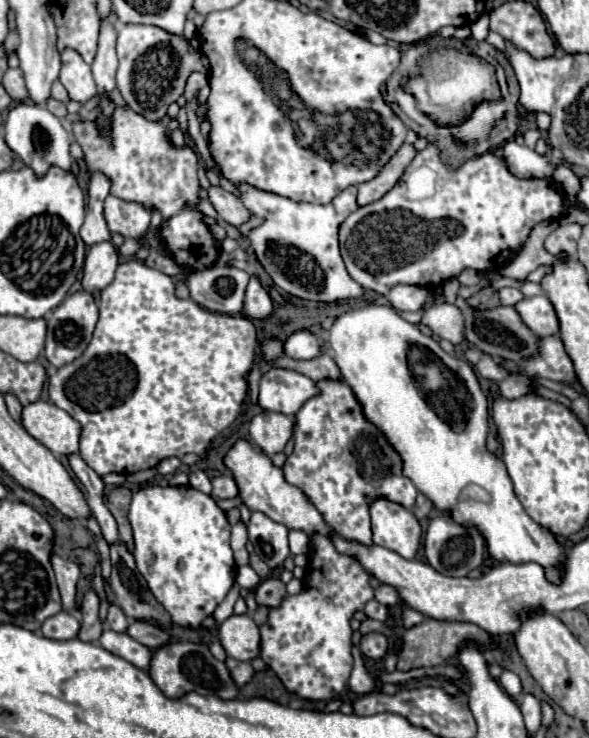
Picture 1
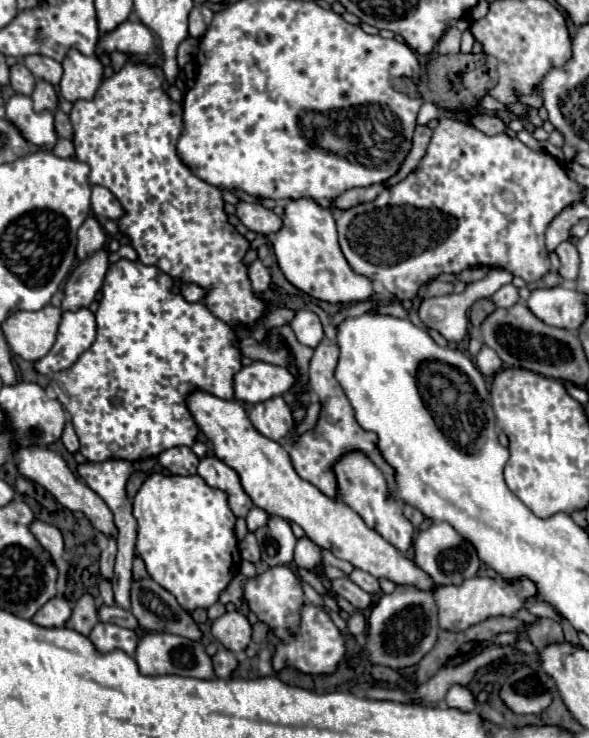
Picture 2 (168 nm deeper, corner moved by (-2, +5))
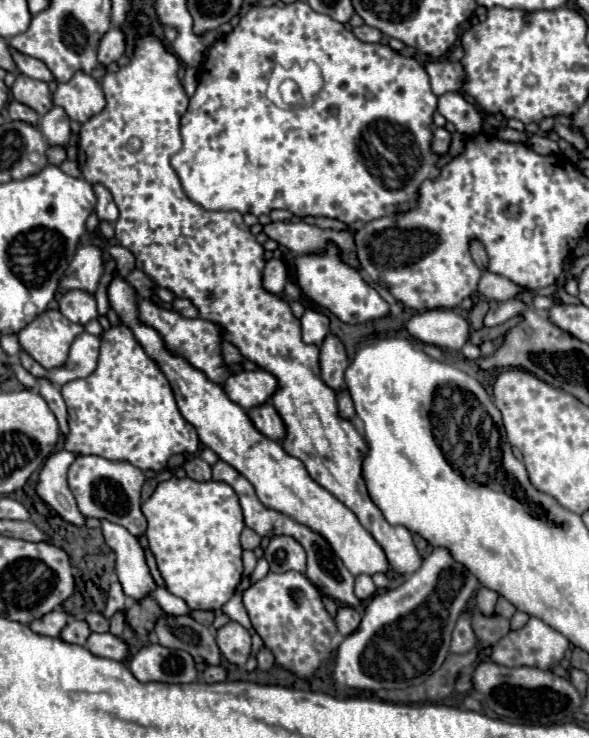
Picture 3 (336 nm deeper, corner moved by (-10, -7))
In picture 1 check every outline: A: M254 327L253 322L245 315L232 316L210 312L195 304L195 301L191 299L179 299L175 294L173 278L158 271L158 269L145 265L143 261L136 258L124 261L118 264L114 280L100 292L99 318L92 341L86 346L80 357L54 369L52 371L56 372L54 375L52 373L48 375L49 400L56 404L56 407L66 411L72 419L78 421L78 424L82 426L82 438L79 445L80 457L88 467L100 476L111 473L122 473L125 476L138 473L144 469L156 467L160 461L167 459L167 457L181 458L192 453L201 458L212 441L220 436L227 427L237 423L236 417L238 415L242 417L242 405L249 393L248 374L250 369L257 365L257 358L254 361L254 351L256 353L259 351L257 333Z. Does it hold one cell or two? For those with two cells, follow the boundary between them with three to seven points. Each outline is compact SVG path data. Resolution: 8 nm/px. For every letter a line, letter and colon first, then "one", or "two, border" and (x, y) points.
A: one

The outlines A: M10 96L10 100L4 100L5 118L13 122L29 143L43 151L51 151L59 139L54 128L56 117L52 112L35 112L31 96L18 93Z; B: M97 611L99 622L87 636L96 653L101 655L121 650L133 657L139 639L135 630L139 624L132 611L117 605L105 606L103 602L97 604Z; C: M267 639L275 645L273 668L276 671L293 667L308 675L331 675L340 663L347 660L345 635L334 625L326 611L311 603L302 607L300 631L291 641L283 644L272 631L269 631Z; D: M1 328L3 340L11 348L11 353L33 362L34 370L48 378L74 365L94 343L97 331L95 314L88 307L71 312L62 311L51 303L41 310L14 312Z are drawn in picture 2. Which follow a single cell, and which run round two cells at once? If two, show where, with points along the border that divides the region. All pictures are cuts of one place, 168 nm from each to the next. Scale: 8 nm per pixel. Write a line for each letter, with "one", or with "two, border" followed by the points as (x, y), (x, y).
A: one
B: two, border (99, 621), (115, 623), (134, 631)
C: one
D: two, border (64, 311), (51, 347), (42, 357), (33, 362)

